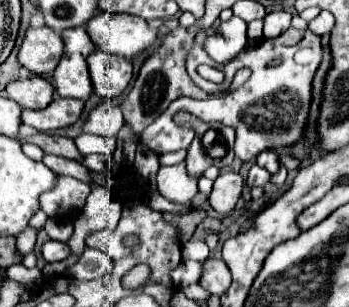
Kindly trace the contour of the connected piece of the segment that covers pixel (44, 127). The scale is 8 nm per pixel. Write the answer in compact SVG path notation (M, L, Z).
M53 99L45 109L41 111L23 111L21 119L23 123L35 127L37 131L53 131L67 125L73 125L83 111L85 101L77 99Z

